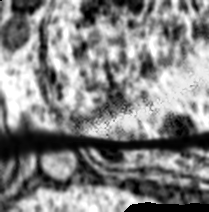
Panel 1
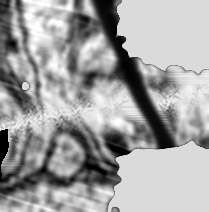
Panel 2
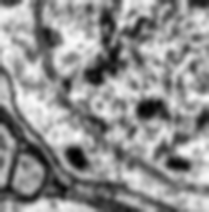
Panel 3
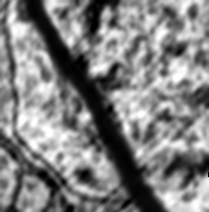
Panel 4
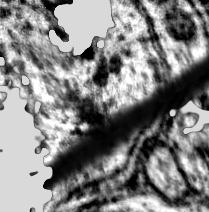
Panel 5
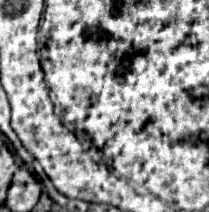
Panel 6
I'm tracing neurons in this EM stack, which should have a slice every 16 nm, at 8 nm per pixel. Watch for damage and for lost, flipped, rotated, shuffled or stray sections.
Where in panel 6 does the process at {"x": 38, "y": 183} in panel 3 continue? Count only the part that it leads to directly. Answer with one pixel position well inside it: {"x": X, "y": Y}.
{"x": 24, "y": 192}

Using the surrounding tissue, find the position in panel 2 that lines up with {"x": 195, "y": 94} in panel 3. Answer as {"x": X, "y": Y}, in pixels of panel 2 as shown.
{"x": 208, "y": 109}

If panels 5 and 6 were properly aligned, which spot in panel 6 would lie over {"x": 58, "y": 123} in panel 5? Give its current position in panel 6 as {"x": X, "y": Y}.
{"x": 152, "y": 78}

